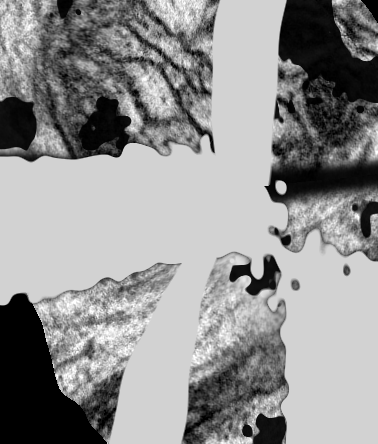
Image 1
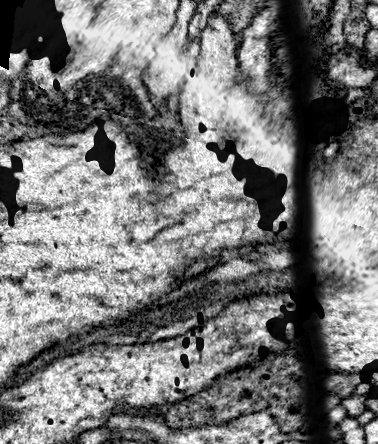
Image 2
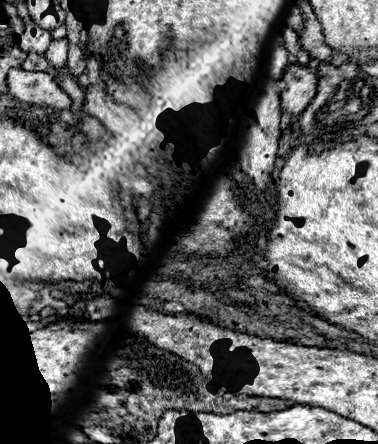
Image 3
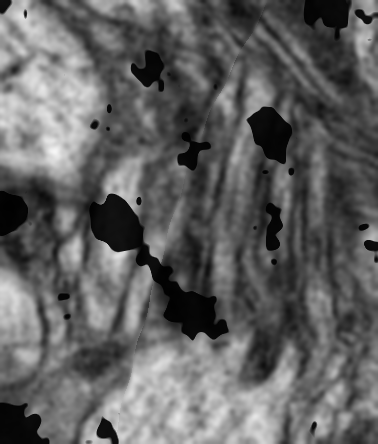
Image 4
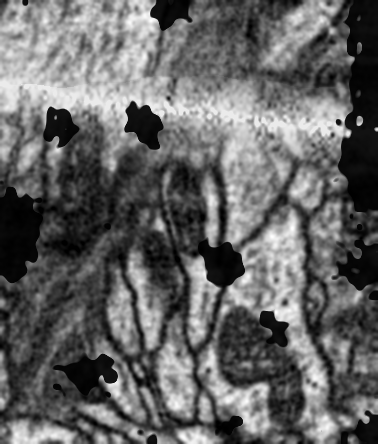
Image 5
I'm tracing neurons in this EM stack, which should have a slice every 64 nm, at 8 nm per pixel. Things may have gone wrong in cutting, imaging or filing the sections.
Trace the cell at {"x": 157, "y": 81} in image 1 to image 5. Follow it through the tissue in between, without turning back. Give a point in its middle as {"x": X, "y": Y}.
{"x": 253, "y": 182}

